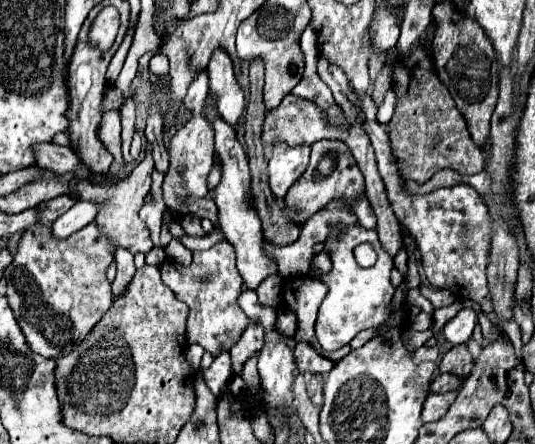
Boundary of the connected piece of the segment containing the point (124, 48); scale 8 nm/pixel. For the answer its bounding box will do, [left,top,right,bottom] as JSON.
[107,25,135,85]

